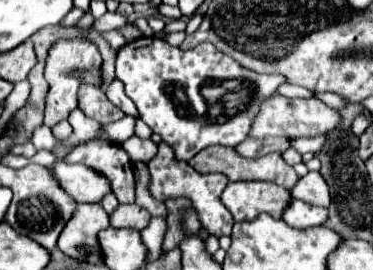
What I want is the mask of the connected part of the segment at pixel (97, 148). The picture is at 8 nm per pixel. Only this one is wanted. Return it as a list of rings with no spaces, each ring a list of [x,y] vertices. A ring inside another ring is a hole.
[[[89,142],[77,146],[65,162],[79,162],[87,168],[103,174],[109,180],[111,192],[117,196],[120,204],[135,202],[135,184],[133,184],[133,170],[127,152],[111,142]]]

